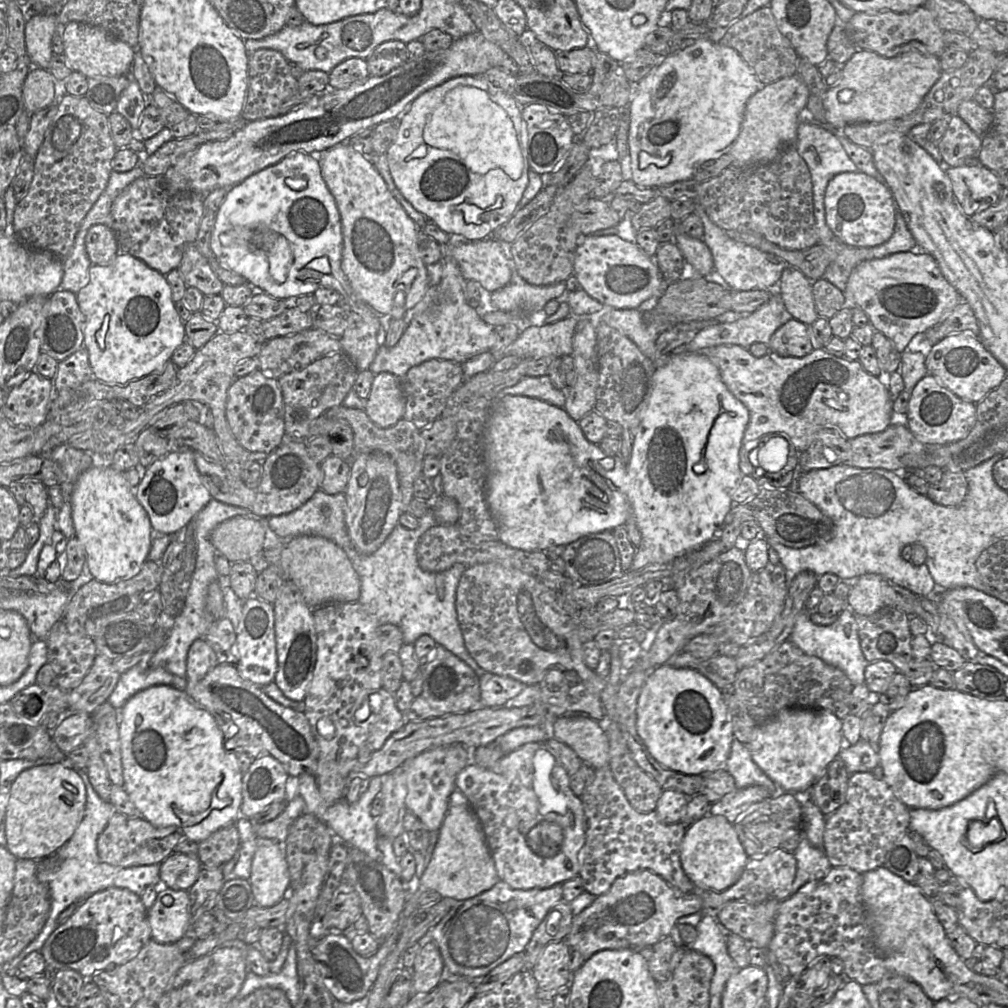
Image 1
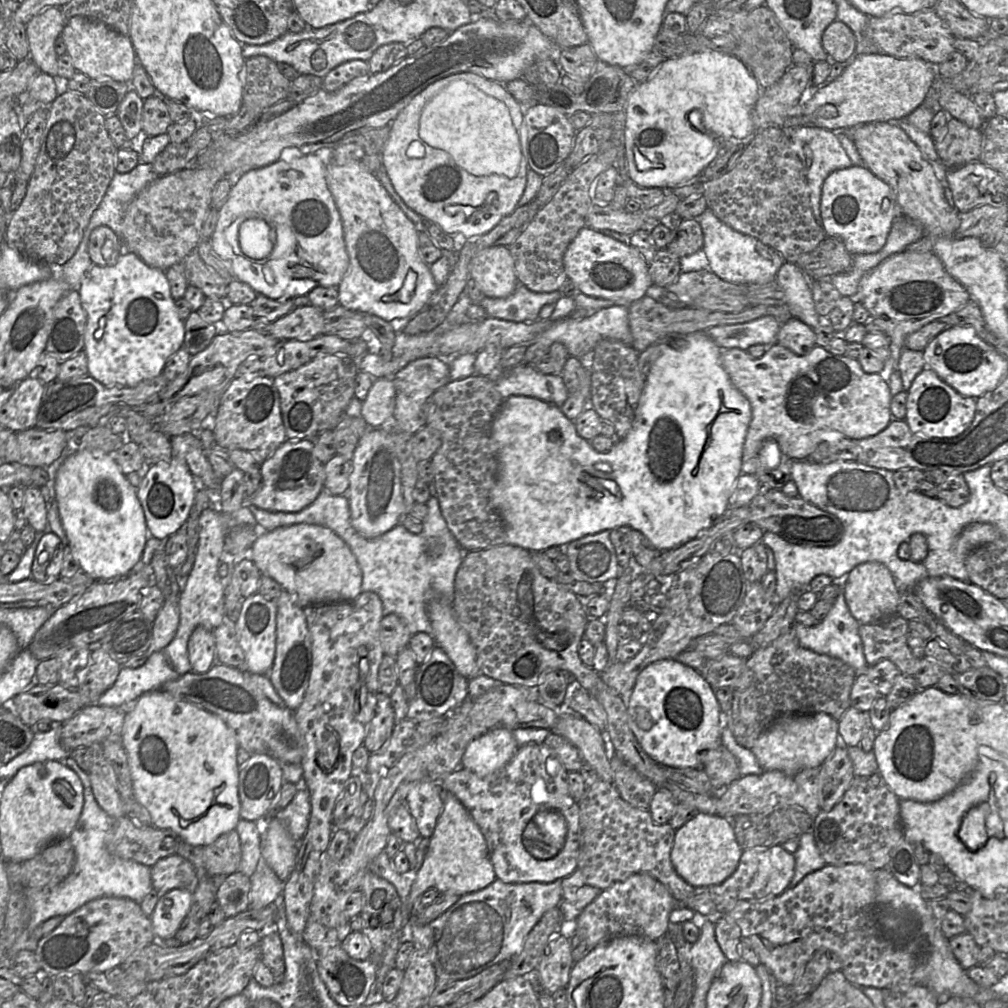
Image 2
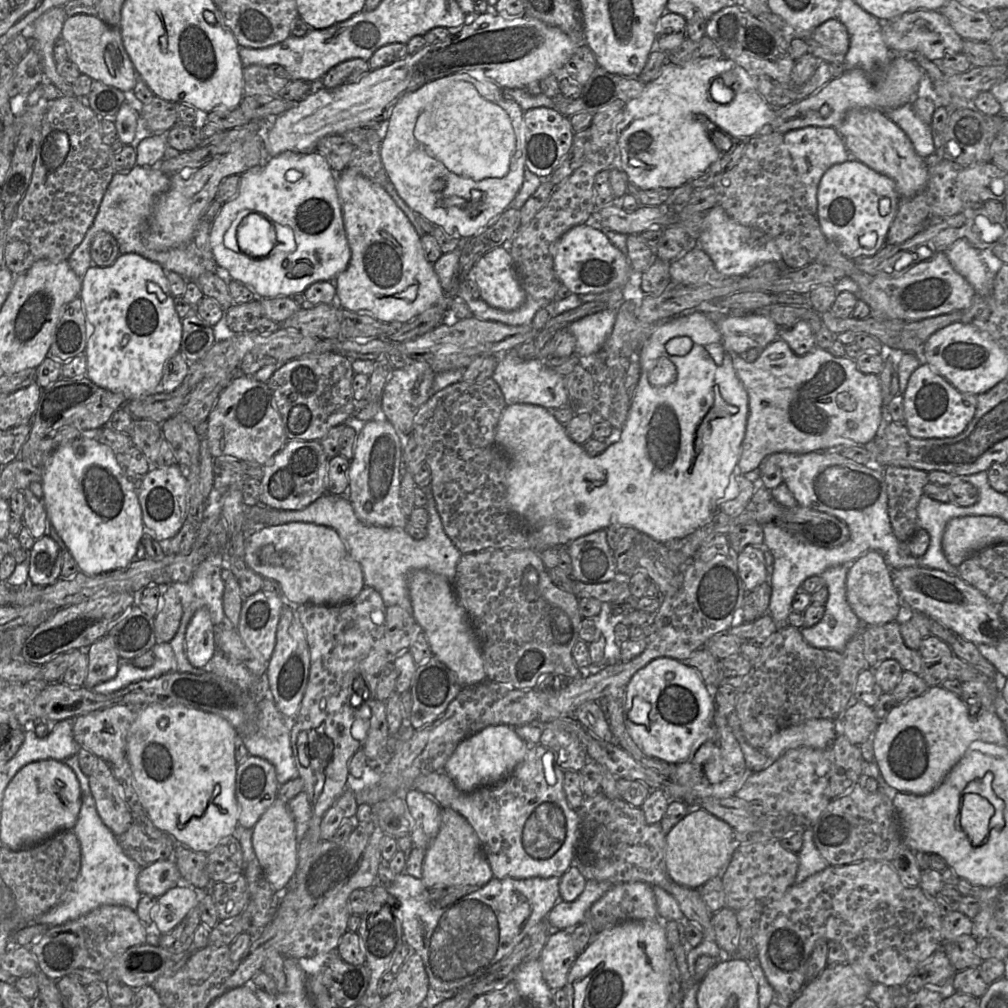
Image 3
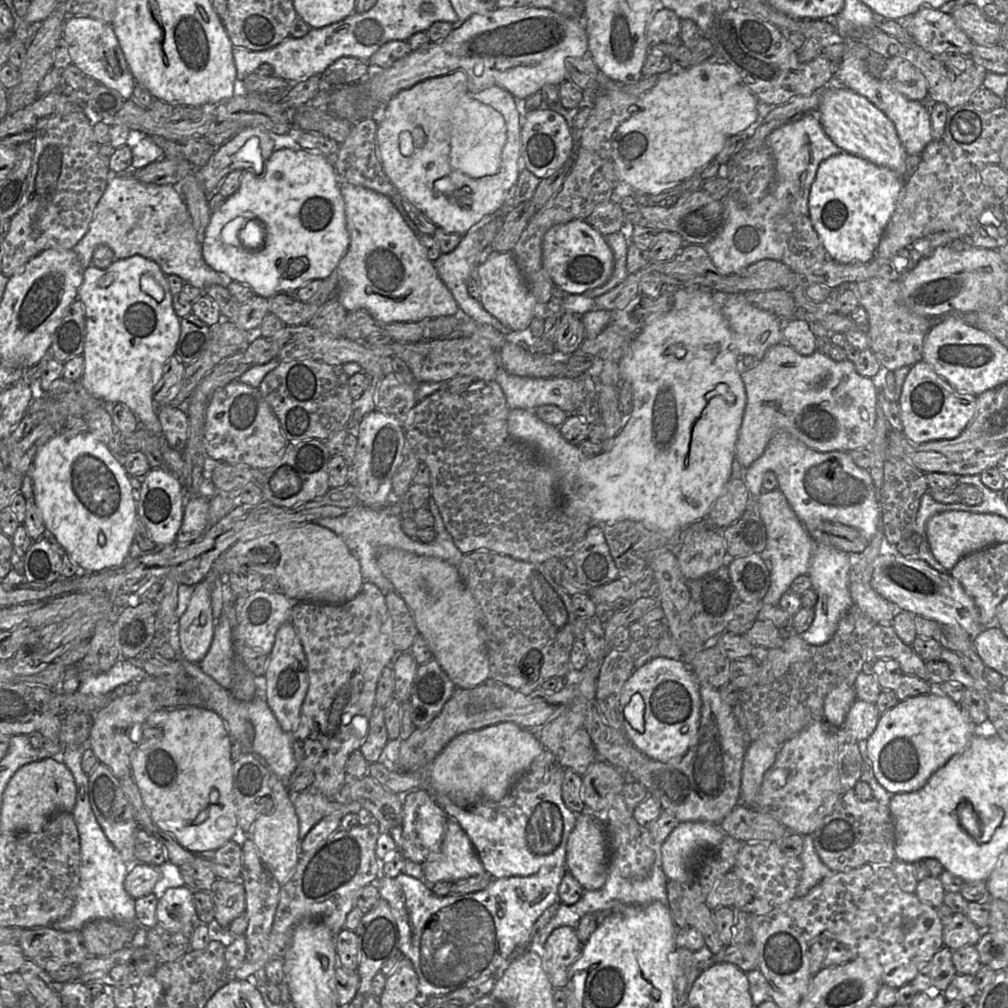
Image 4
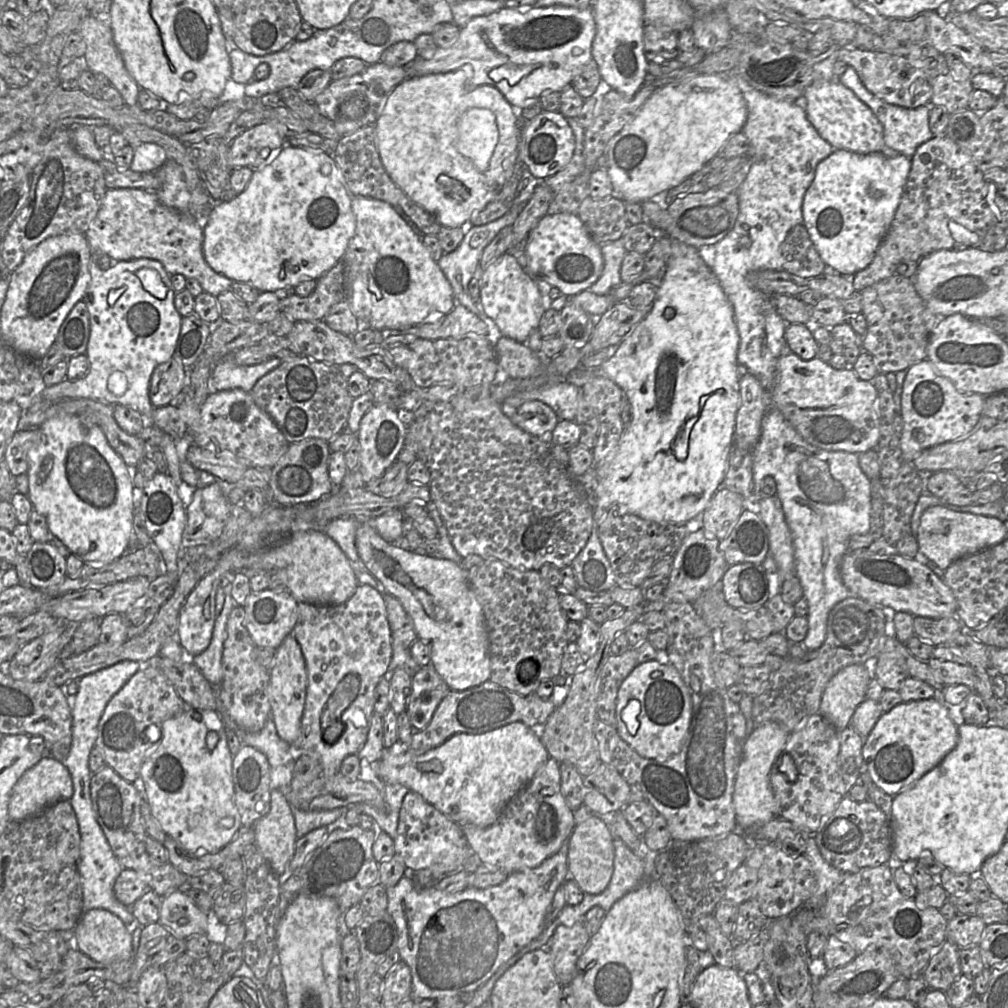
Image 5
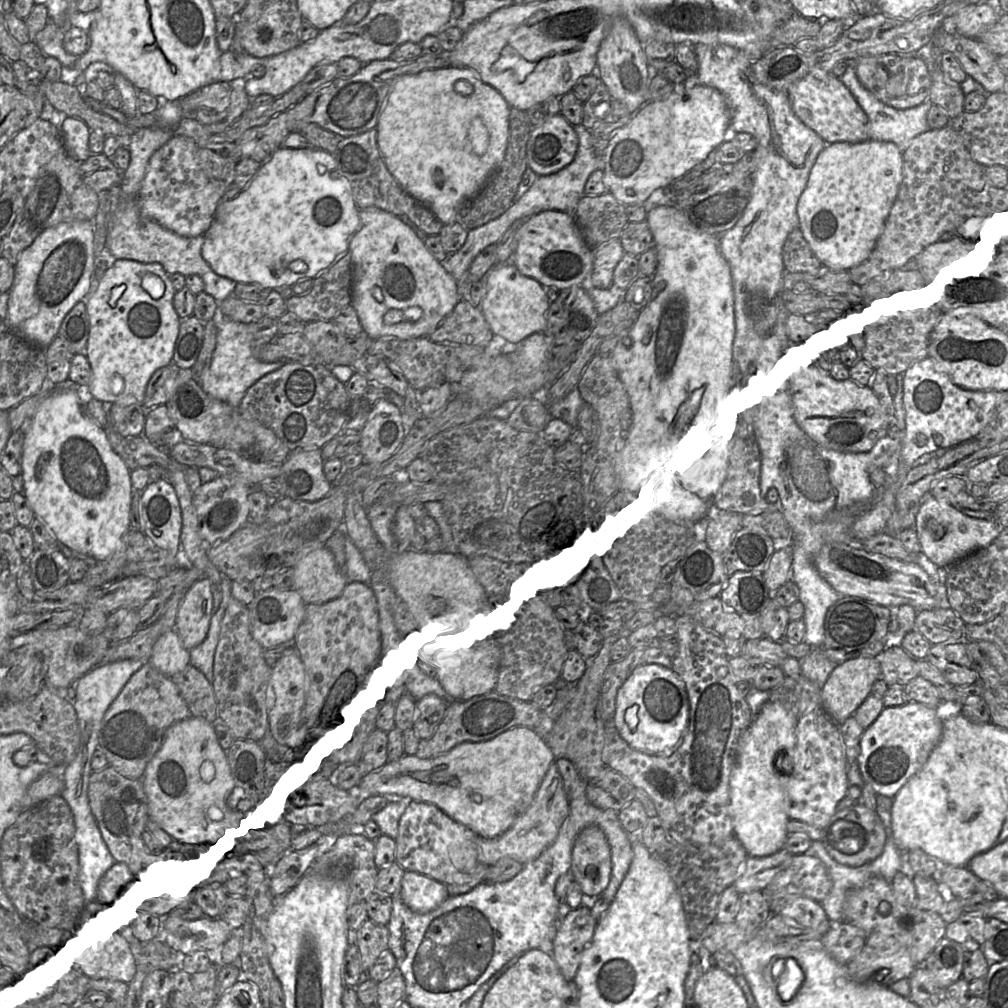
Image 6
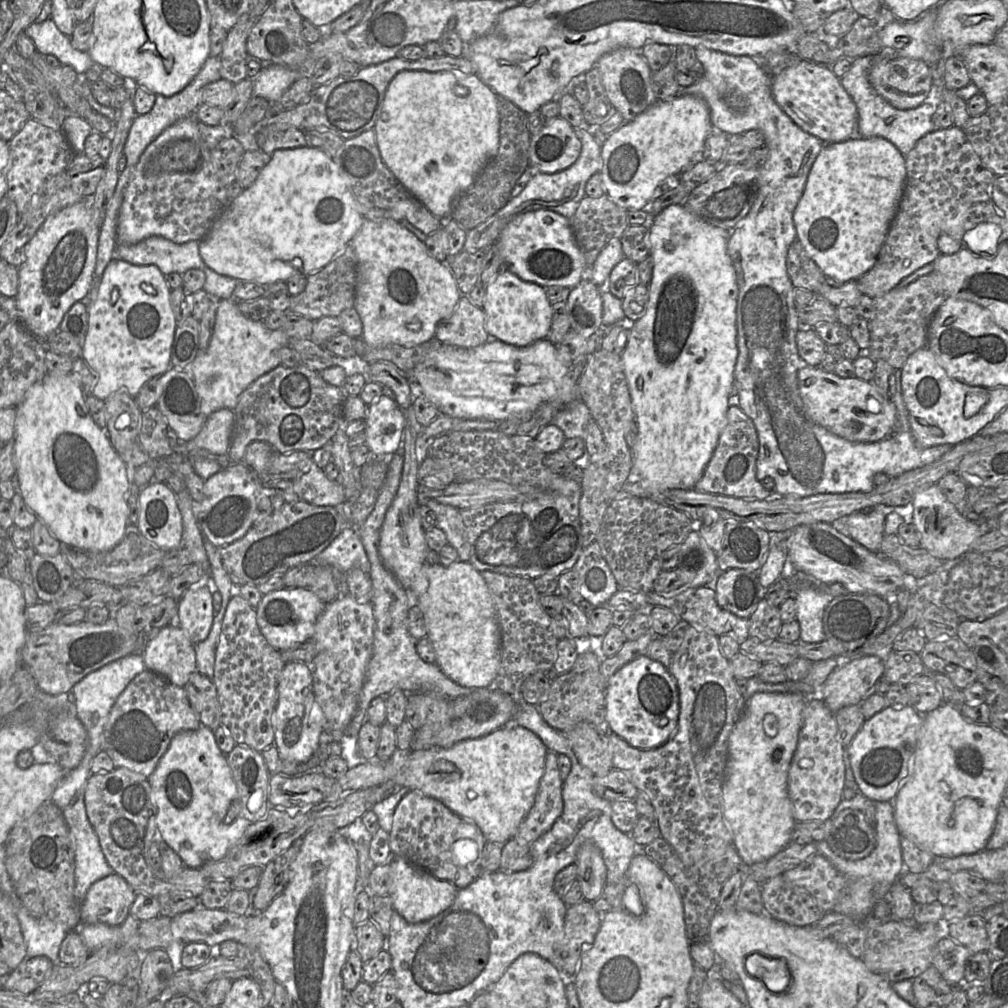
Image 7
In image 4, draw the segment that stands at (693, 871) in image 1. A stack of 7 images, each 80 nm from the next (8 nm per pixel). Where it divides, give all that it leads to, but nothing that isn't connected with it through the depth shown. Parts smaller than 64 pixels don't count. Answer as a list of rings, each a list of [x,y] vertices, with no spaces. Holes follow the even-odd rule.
[[[707,821],[679,822],[661,846],[662,870],[668,880],[687,883],[691,880],[691,861],[699,854],[717,848],[726,833],[721,824]]]

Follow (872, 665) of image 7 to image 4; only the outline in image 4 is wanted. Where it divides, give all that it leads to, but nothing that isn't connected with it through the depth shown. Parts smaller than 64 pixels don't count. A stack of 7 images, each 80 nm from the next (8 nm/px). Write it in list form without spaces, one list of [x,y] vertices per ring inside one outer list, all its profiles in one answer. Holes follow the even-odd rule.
[[[847,683],[838,685],[825,697],[824,720],[836,729],[842,728],[856,699],[854,685]]]

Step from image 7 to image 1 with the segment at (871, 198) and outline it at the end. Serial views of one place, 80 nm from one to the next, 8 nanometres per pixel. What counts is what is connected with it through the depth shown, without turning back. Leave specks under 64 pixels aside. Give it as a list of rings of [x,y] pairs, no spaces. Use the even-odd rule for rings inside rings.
[[[845,172],[833,177],[825,191],[824,205],[828,227],[841,242],[850,247],[879,246],[894,232],[895,206],[891,189],[886,183],[863,172]]]

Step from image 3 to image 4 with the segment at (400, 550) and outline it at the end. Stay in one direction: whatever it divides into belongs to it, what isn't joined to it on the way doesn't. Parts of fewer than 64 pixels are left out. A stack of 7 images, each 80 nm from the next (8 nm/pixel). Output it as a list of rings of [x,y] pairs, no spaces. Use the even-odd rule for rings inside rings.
[[[394,497],[391,503],[379,509],[372,509],[363,505],[358,505],[341,516],[321,518],[313,523],[317,523],[337,534],[346,544],[351,554],[360,563],[361,574],[364,582],[374,584],[383,594],[386,594],[394,591],[394,589],[392,583],[382,573],[377,562],[378,550],[381,547],[400,549],[417,556],[438,558],[448,562],[454,567],[458,567],[463,558],[464,554],[462,554],[455,546],[451,535],[446,530],[434,498],[428,499],[427,508],[433,516],[433,530],[435,531],[435,539],[428,544],[414,540],[402,531],[399,498]]]

